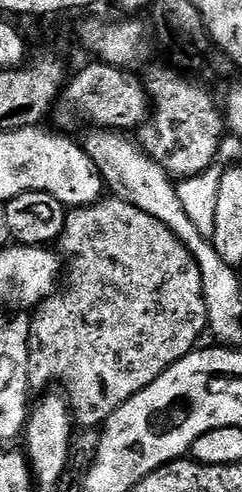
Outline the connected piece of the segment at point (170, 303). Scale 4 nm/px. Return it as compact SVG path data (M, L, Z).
M100 198L93 204L86 204L83 208L70 209L67 213L63 233L60 234L57 244L62 255L69 261L69 275L66 277L65 287L56 291L54 296L49 297L38 305L30 317L31 337L29 338L29 374L27 375L27 383L32 389L43 388L42 390L47 390L55 386L55 383L60 380L64 388L62 388L62 391L71 406L74 423L80 429L98 429L107 423L108 418L117 409L125 406L125 402L129 402L129 398L133 398L133 394L145 390L158 376L165 374L165 370L169 370L169 366L173 366L178 360L189 355L190 352L196 351L197 345L200 343L200 341L198 342L199 335L202 332L206 333L209 328L207 307L203 297L203 275L191 251L175 237L173 230L169 230L169 226L157 222L157 218L145 214L145 210L137 210L137 206L121 199Z

